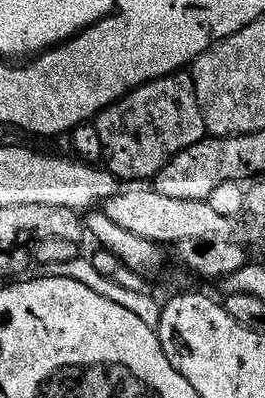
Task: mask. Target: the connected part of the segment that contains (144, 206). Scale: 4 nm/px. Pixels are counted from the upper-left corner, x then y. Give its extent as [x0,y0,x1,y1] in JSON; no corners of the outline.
[101,187,232,247]

